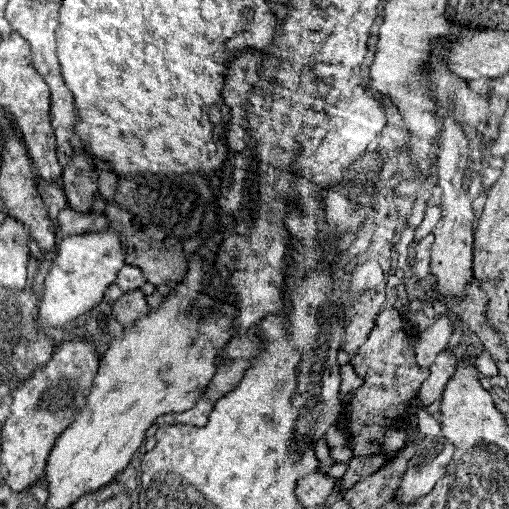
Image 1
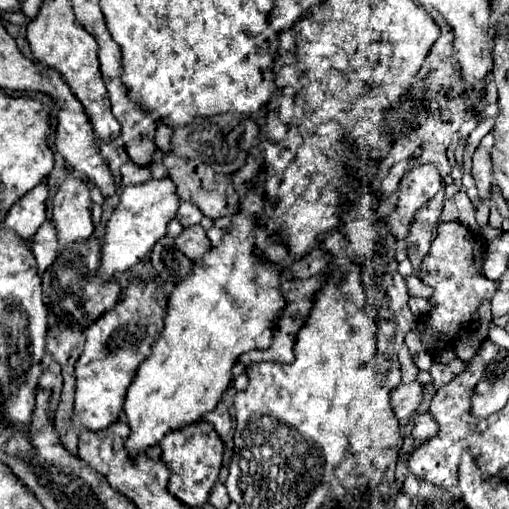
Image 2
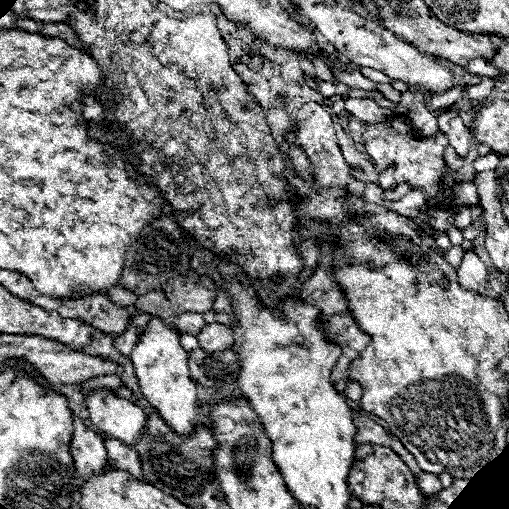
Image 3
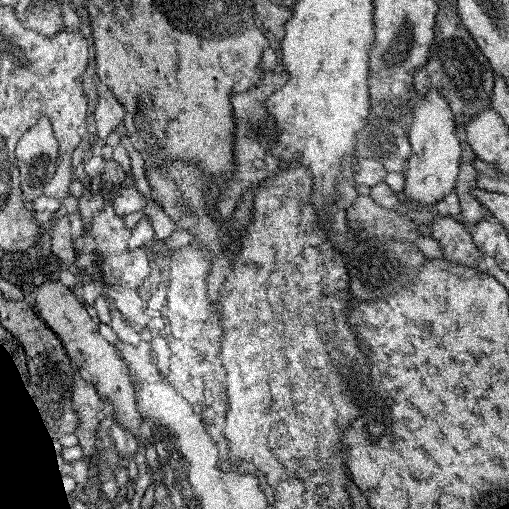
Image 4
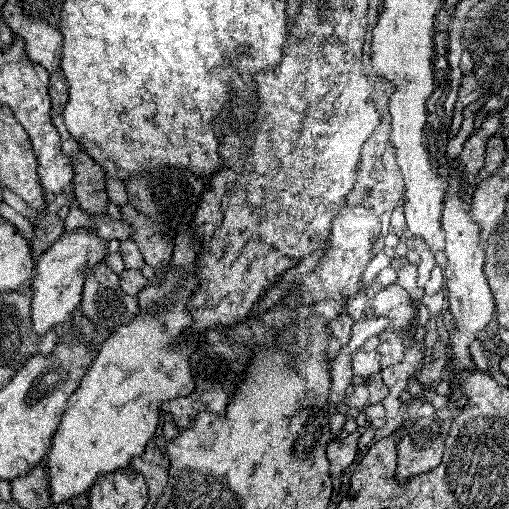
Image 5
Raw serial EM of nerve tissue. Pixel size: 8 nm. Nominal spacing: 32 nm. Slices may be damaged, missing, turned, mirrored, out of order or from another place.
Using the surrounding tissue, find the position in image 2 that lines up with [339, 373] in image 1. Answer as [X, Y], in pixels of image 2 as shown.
[403, 282]

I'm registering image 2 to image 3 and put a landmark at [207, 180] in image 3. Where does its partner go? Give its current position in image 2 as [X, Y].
[310, 135]

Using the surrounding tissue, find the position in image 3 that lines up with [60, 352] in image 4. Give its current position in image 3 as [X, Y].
[408, 35]

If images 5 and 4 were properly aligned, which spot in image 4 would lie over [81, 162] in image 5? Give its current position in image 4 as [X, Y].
[469, 256]

